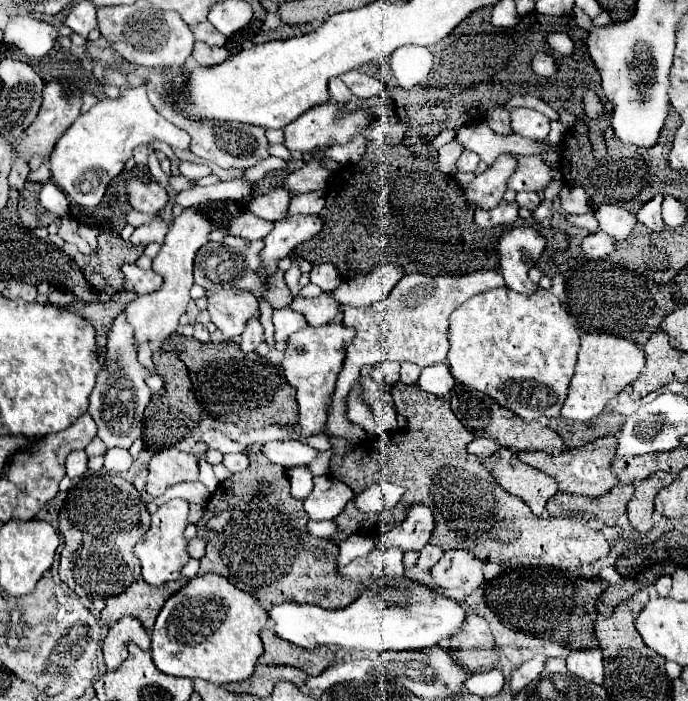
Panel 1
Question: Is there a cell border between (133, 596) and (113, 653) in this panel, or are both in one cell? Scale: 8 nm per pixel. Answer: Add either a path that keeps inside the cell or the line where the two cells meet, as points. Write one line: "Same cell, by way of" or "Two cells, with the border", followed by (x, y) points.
Two cells, with the border (112, 625), (120, 621), (120, 619), (130, 616), (135, 617), (138, 621), (140, 621), (140, 623), (145, 628), (150, 629)

